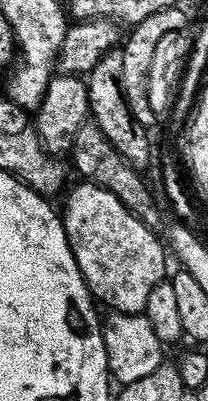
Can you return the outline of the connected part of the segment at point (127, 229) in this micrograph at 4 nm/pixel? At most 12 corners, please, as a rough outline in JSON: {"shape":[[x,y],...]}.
{"shape":[[81,180],[62,208],[88,292],[143,314],[164,249],[110,191]]}

